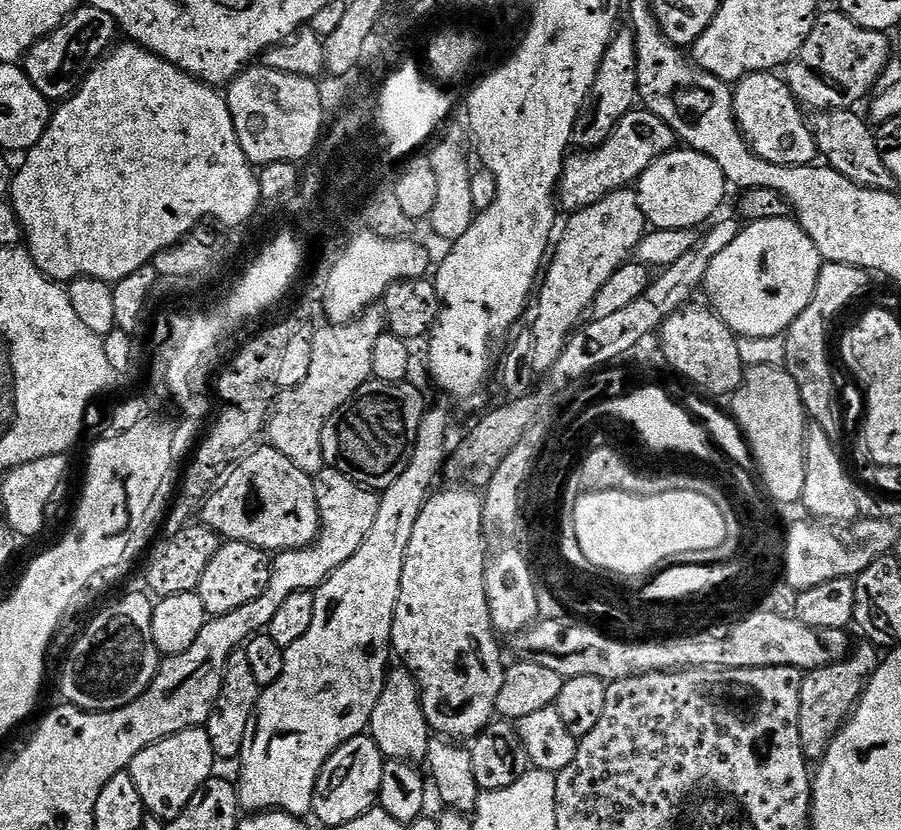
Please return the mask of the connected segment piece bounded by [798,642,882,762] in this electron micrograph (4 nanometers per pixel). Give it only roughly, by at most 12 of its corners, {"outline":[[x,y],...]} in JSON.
{"outline":[[881,649],[803,673],[798,738],[819,762],[852,715]]}

